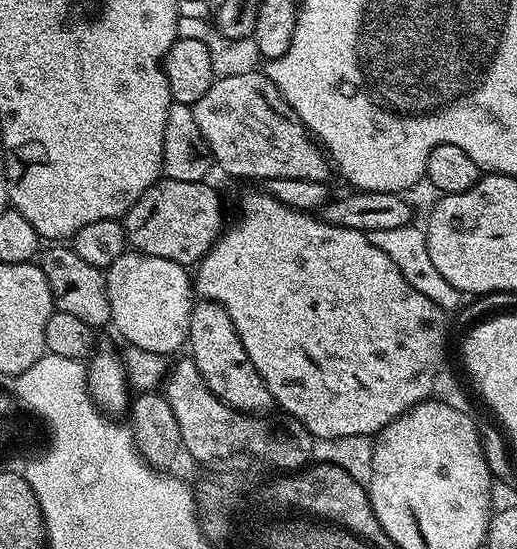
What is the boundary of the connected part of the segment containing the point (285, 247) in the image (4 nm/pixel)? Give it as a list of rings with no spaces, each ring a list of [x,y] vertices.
[[[257,191],[248,193],[240,201],[240,218],[229,224],[212,244],[210,251],[194,269],[194,293],[197,298],[206,301],[217,301],[234,319],[234,331],[250,355],[250,363],[258,367],[258,375],[272,393],[273,402],[281,405],[296,421],[301,421],[313,434],[313,438],[338,439],[339,436],[364,435],[372,437],[386,428],[395,417],[401,417],[407,409],[412,409],[419,401],[432,397],[435,376],[442,370],[444,361],[444,344],[448,341],[448,321],[446,311],[441,305],[435,305],[422,291],[414,291],[410,283],[404,281],[402,271],[386,255],[378,251],[366,233],[359,233],[350,227],[334,227],[320,220],[319,216],[302,209],[291,209],[274,199],[269,193]]]

